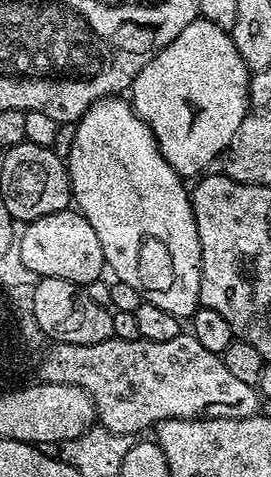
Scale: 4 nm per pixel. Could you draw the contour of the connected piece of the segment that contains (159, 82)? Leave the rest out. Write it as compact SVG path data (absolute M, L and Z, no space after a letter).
M200 17L192 21L192 25L186 26L180 32L180 37L172 41L172 45L160 49L154 54L152 61L148 61L144 69L140 69L129 89L128 98L135 113L146 122L148 129L152 129L160 153L164 153L168 165L172 165L172 169L176 169L180 176L198 177L209 168L206 166L214 158L217 160L225 152L232 137L236 137L236 129L240 129L244 117L248 114L251 74L244 57L240 57L236 49L233 34Z

